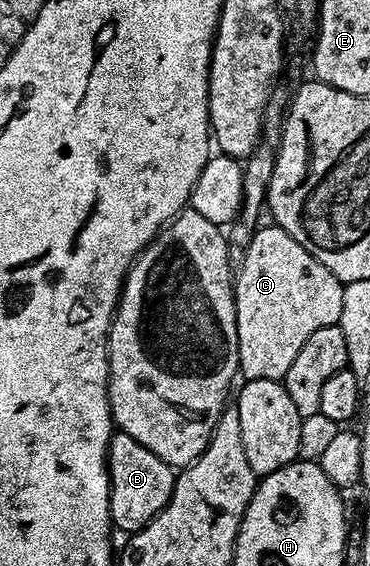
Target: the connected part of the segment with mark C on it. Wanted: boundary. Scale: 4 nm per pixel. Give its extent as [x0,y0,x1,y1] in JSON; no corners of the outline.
[235,225,344,380]

